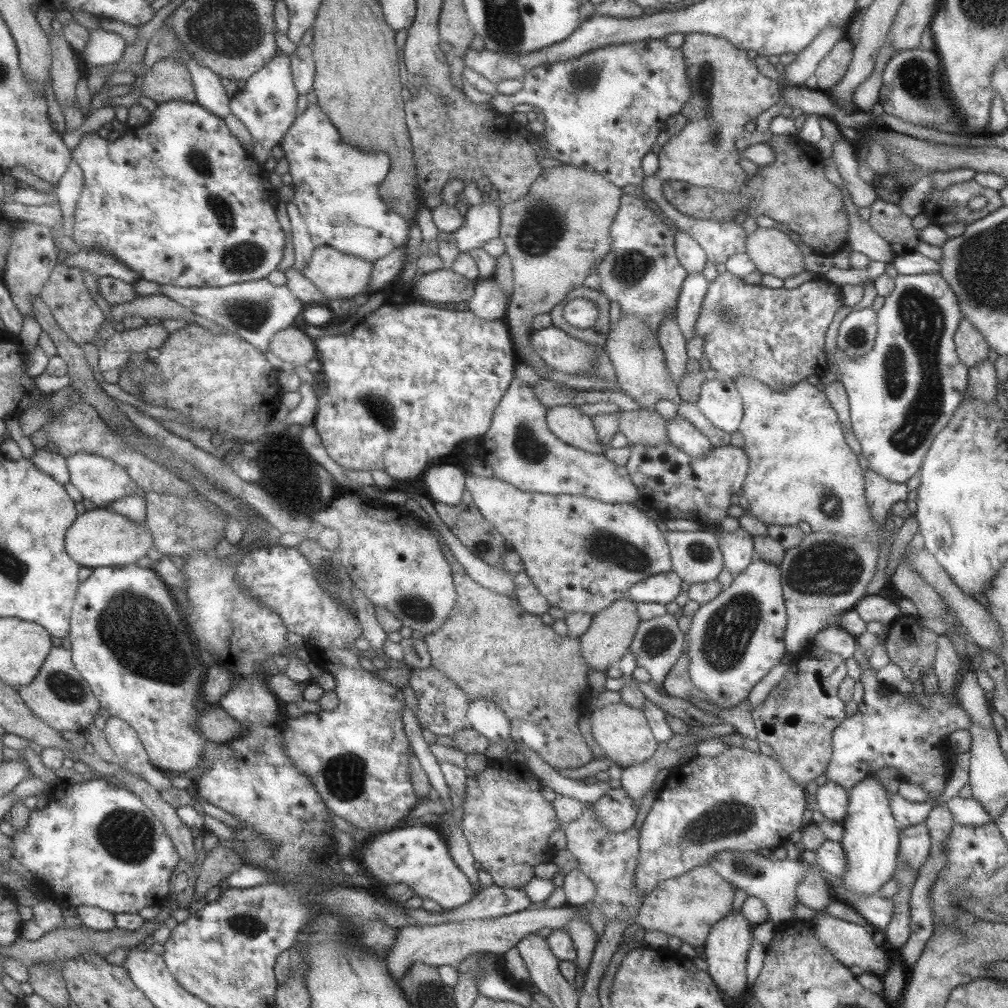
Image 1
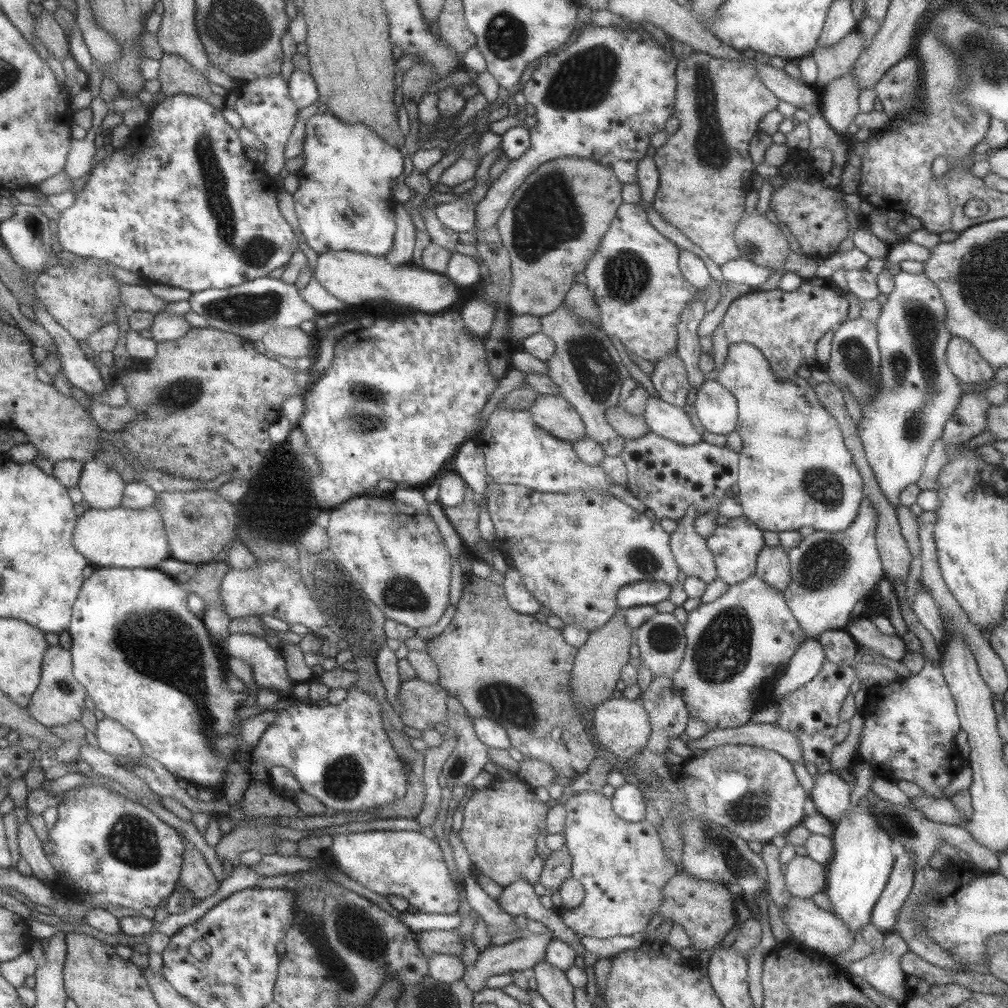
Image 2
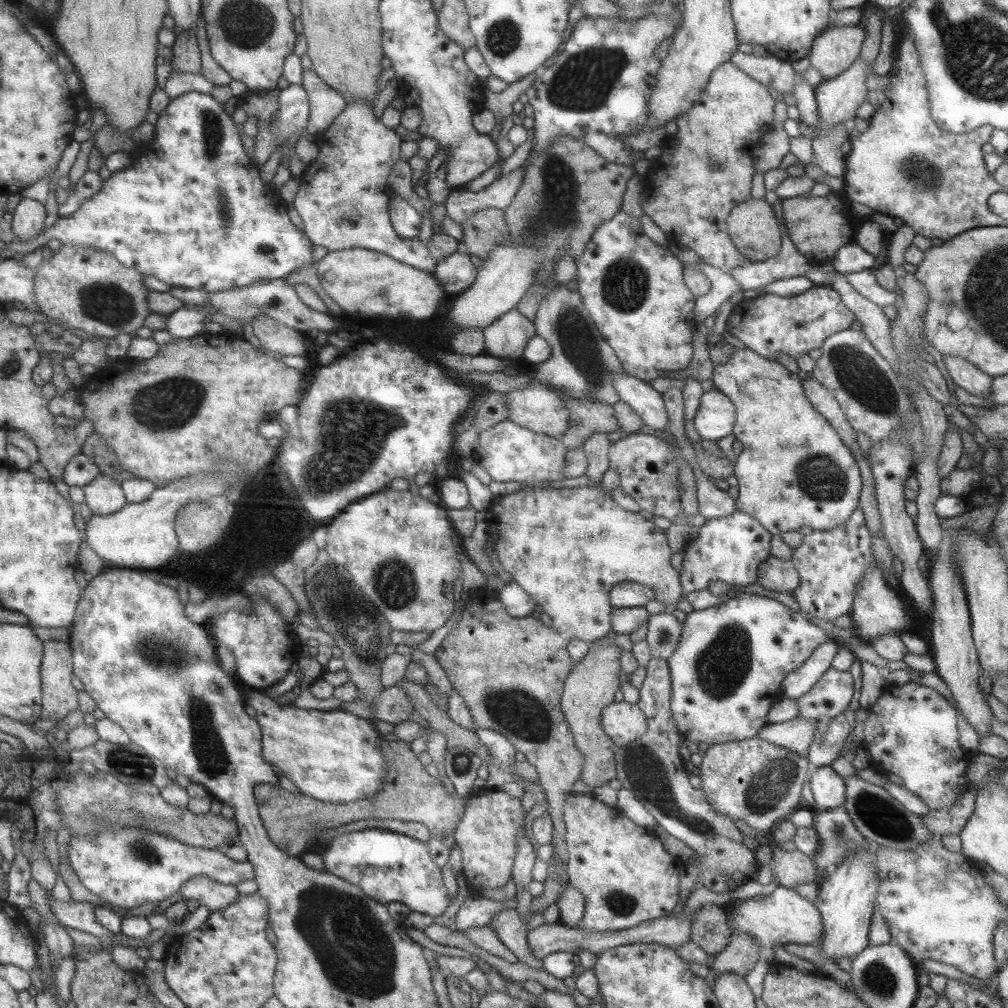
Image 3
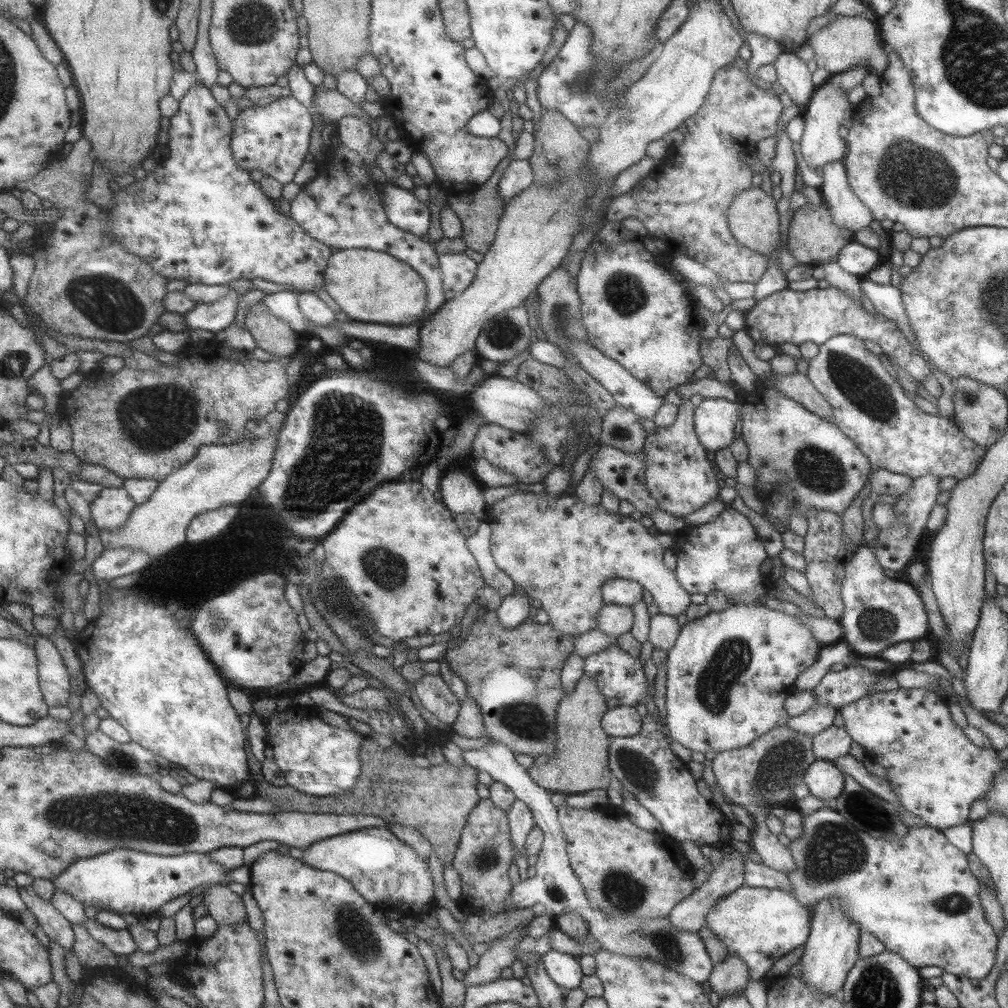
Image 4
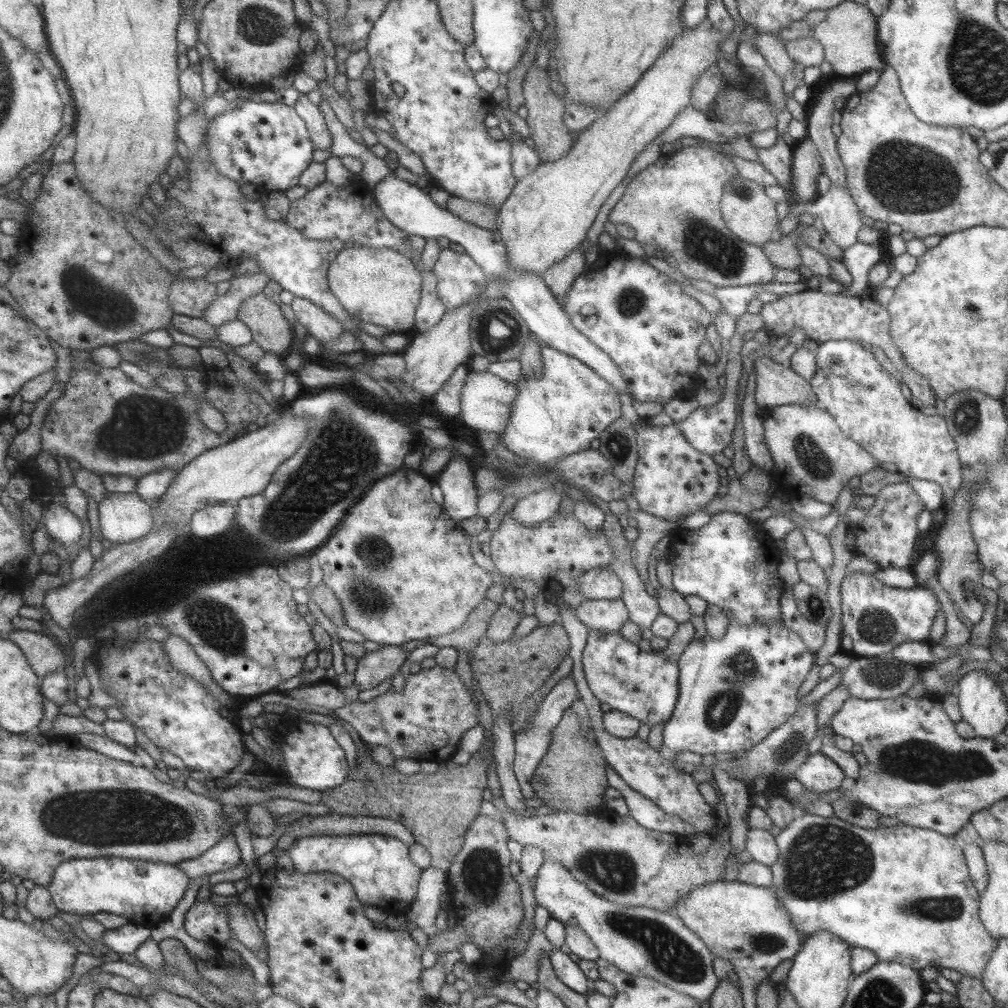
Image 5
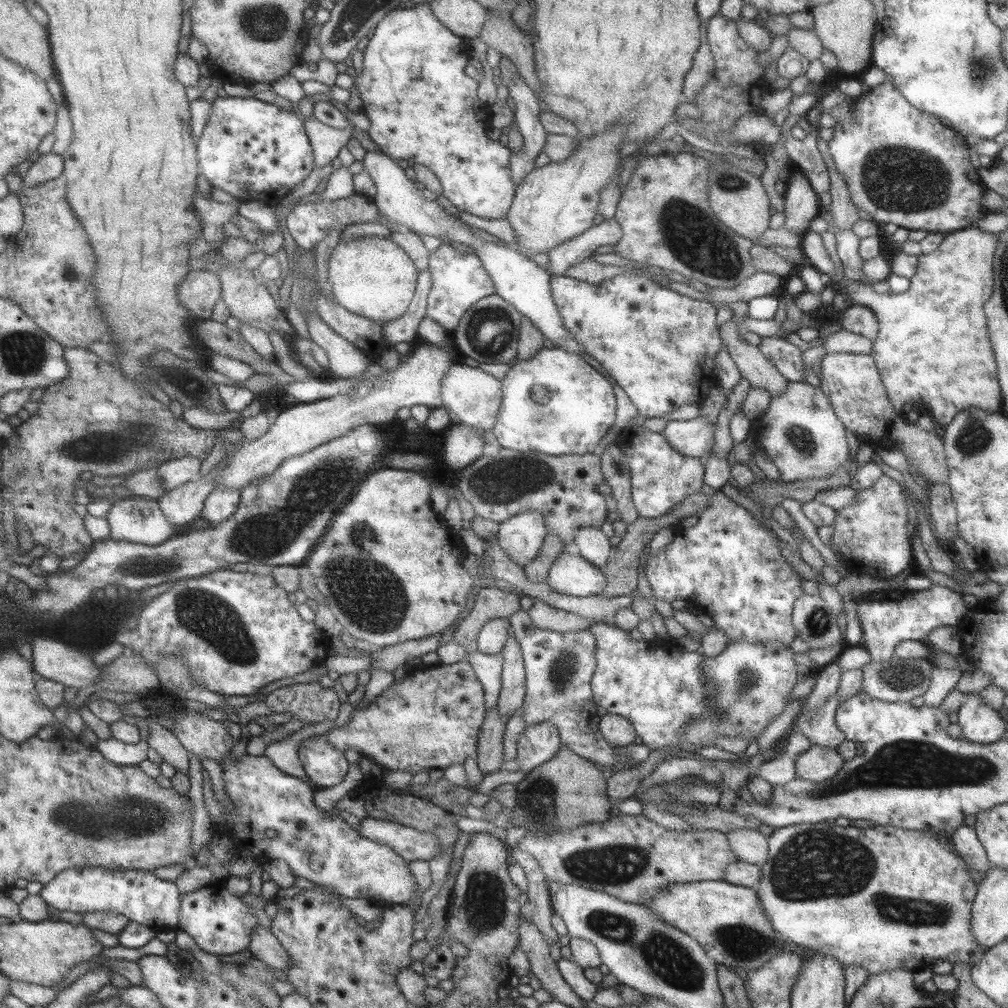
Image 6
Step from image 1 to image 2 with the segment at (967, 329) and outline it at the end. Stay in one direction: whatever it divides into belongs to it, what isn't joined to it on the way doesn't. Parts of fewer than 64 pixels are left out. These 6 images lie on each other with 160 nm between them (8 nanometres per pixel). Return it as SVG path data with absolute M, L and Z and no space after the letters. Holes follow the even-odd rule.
M952 336L946 346L947 368L961 383L975 383L991 380L994 368L987 364L986 360L976 351L976 348L968 341Z

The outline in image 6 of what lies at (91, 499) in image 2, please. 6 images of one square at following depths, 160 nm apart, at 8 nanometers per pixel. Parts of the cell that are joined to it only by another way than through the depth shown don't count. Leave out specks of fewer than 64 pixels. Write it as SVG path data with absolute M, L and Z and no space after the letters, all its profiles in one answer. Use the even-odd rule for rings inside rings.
M134 495L112 502L104 518L109 527L109 539L117 541L153 546L175 534L170 522L162 515L156 499L146 496Z

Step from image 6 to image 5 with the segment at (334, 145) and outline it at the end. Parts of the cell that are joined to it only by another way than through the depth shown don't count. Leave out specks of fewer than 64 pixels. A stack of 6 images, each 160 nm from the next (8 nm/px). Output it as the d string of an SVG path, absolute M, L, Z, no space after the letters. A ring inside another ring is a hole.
M301 94L297 98L293 108L297 116L303 120L314 149L322 151L329 149L331 137L327 132L327 125L325 125L325 119L321 115L320 108L311 104L305 94Z

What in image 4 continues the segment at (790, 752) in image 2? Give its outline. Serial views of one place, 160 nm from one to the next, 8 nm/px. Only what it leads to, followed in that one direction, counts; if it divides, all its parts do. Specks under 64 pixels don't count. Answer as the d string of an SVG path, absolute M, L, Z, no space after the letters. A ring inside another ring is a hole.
M813 704L810 710L797 717L789 717L784 724L792 734L804 734L805 736L814 737L829 725L833 724L835 715L838 710L831 707L823 707Z

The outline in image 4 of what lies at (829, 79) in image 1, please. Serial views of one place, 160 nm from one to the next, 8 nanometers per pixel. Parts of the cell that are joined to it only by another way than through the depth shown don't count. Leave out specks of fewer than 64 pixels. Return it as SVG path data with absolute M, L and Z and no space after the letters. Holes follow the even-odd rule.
M840 15L833 22L808 36L807 43L813 49L813 60L818 68L824 68L830 76L845 72L859 63L865 63L871 73L879 75L888 65L886 52L881 47L877 21L861 16Z

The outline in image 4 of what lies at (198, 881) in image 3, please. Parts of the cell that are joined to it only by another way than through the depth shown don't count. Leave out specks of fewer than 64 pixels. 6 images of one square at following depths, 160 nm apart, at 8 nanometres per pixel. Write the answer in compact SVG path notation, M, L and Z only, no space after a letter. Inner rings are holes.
M226 884L207 887L202 892L202 903L207 915L215 919L217 925L247 923L241 896L229 890Z

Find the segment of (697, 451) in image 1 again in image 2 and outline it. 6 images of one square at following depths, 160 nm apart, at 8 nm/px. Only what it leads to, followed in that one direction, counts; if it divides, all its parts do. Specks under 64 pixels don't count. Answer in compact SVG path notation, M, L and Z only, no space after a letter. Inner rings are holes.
M649 397L642 412L650 432L681 445L697 444L702 440L689 416L681 407Z

